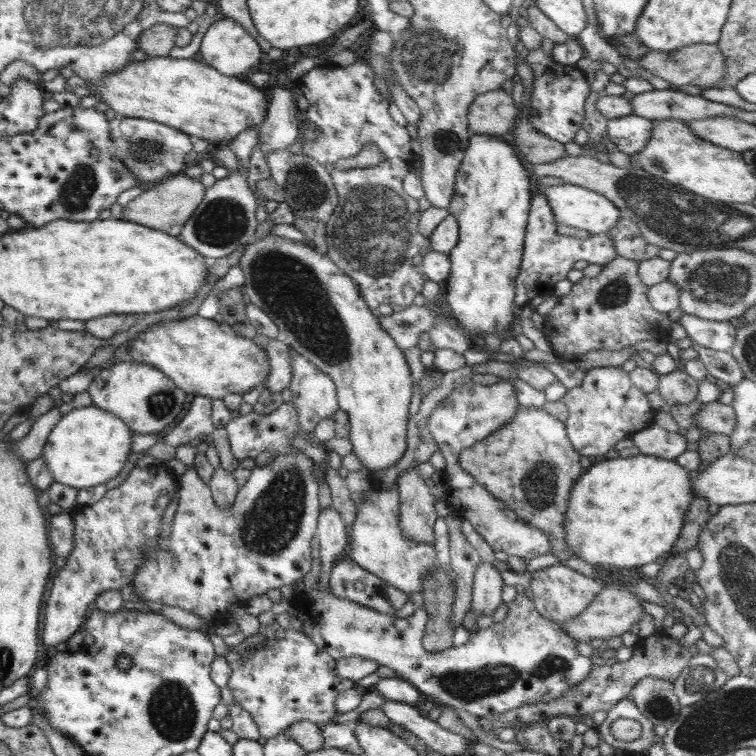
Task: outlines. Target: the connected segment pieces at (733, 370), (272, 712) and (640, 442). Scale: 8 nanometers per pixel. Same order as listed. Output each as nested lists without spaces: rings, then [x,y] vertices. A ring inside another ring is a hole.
[[[700,344],[691,347],[698,351],[698,358],[706,365],[708,374],[714,376],[716,380],[725,382],[731,387],[744,379],[744,373],[731,353],[704,348]]]
[[[276,621],[269,625],[260,625],[254,636],[246,636],[242,643],[228,646],[224,658],[232,670],[227,685],[235,702],[250,714],[258,725],[259,733],[266,739],[282,734],[296,721],[310,721],[320,728],[326,723],[334,723],[331,719],[338,713],[334,704],[336,697],[357,686],[336,672],[336,661],[326,651],[320,650],[312,639],[306,637],[302,631],[284,629]]]
[[[656,424],[634,433],[630,439],[642,455],[656,456],[660,459],[675,461],[687,451],[683,433],[668,432]]]

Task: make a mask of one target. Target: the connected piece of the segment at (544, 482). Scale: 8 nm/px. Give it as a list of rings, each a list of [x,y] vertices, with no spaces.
[[[518,405],[514,417],[486,439],[463,450],[460,465],[495,498],[550,539],[551,550],[560,561],[576,558],[566,544],[564,514],[574,480],[581,476],[581,456],[568,439],[565,423],[543,408]]]

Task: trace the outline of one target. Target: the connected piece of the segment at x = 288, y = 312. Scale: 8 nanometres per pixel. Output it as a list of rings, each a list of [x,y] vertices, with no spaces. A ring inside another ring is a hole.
[[[270,233],[258,242],[248,243],[239,264],[244,272],[244,294],[274,321],[279,330],[279,340],[286,342],[292,350],[334,381],[339,409],[346,412],[350,421],[349,439],[354,447],[353,452],[364,467],[369,472],[375,472],[398,465],[407,446],[408,408],[414,380],[403,350],[382,328],[378,314],[370,311],[358,284],[338,268],[329,256],[322,255],[312,245],[292,242]]]

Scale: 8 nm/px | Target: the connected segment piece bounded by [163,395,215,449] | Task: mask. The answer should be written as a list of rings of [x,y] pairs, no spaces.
[[[195,395],[188,413],[180,423],[166,436],[163,441],[175,449],[178,446],[187,445],[194,439],[203,439],[215,430],[211,421],[211,404],[213,399],[210,397]]]

